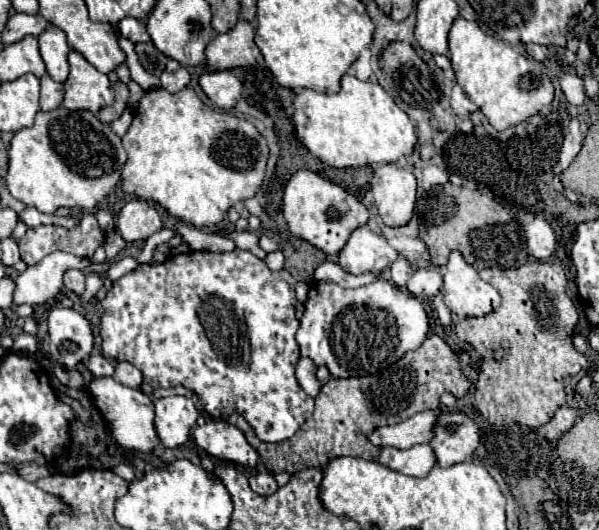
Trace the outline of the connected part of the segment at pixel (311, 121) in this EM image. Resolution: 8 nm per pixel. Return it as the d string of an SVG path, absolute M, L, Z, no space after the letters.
M343 75L339 93L327 95L317 93L311 89L303 89L295 101L293 101L295 113L293 113L293 125L295 133L301 139L301 143L325 165L329 167L363 167L363 165L375 165L375 163L395 163L403 155L411 155L417 135L411 119L397 107L397 103L391 99L391 95L373 81L359 81L353 75Z

